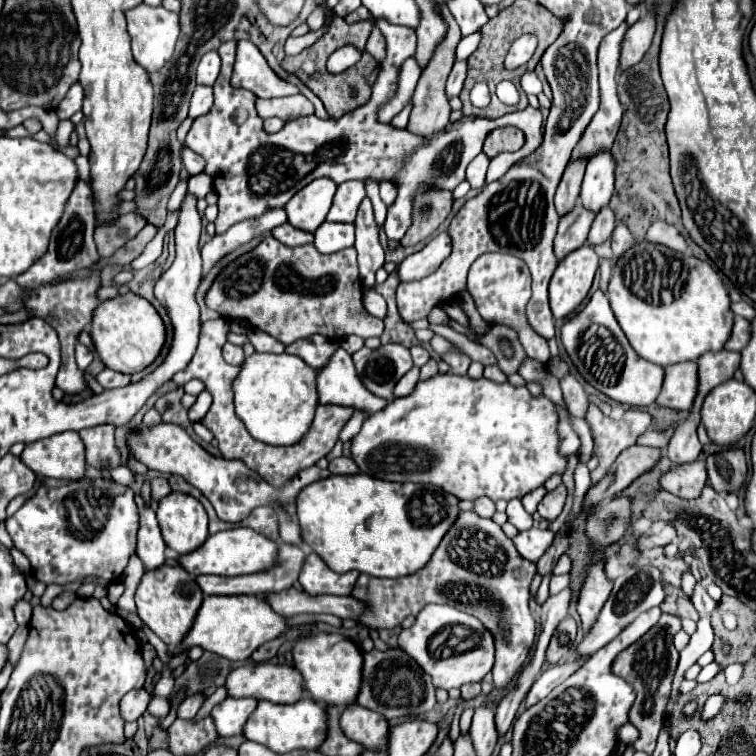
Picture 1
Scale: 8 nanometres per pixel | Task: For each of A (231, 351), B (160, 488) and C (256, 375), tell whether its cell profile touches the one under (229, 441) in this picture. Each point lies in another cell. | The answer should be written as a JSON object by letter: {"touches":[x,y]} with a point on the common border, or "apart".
{"A":{"touches":[224,357]},"B":"apart","C":{"touches":[250,433]}}

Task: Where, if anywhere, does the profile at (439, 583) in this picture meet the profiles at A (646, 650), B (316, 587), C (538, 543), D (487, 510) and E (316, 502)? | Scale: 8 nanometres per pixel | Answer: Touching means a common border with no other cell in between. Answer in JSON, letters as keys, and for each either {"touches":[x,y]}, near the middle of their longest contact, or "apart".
{"A":"apart","B":{"touches":[354,584]},"C":{"touches":[520,553]},"D":{"touches":[480,516]},"E":{"touches":[421,566]}}

